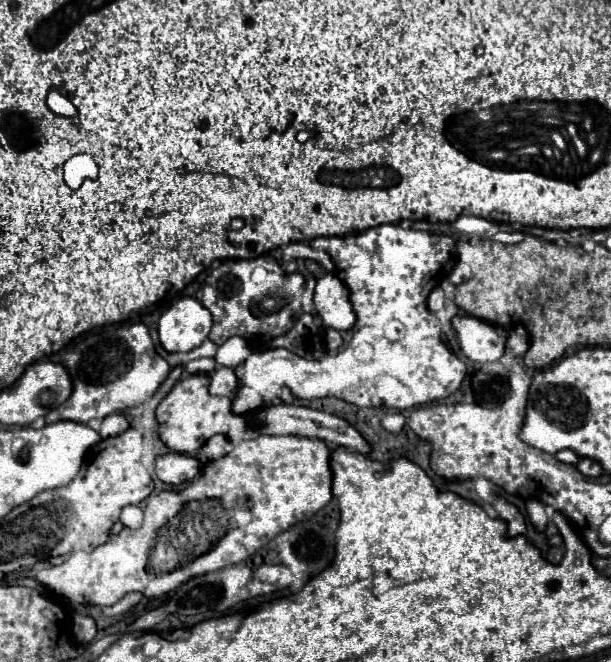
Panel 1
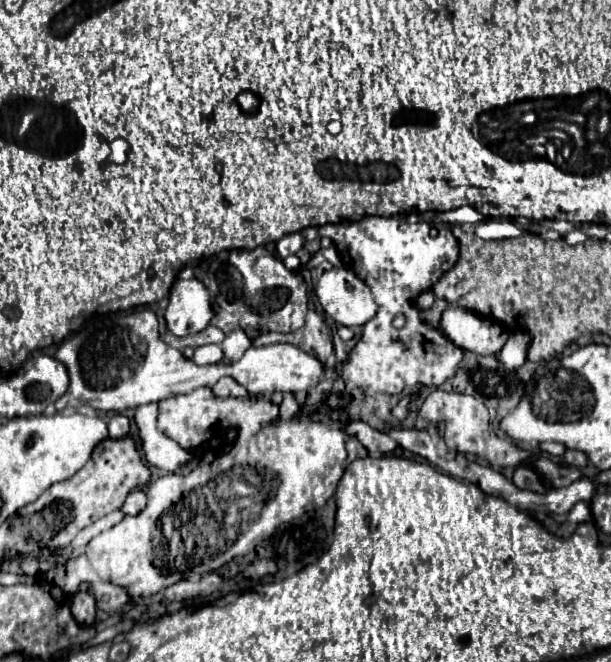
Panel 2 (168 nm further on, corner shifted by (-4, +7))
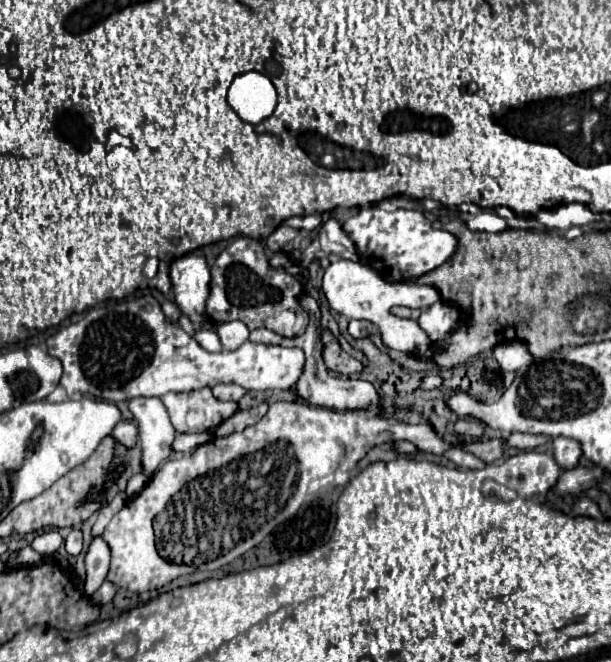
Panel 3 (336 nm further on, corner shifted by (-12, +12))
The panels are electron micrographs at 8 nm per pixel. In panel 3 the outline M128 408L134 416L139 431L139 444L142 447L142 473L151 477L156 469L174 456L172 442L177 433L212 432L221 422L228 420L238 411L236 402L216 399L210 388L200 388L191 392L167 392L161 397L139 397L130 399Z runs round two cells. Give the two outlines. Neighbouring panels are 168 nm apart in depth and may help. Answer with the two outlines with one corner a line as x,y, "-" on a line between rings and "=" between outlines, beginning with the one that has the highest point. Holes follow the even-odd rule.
210,388
191,392
167,392
160,397
177,433
212,432
238,411
236,402
216,399
=
160,397
130,399
128,408
139,431
142,473
151,477
165,460
174,456
172,442
177,432

